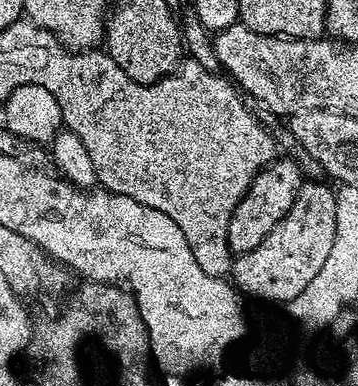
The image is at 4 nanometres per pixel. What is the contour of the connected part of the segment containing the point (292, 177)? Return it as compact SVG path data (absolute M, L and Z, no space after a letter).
M279 159L260 167L250 189L241 197L241 201L233 209L231 220L227 226L227 246L236 256L249 253L269 237L269 233L293 209L303 188L305 176L303 171L291 159Z

